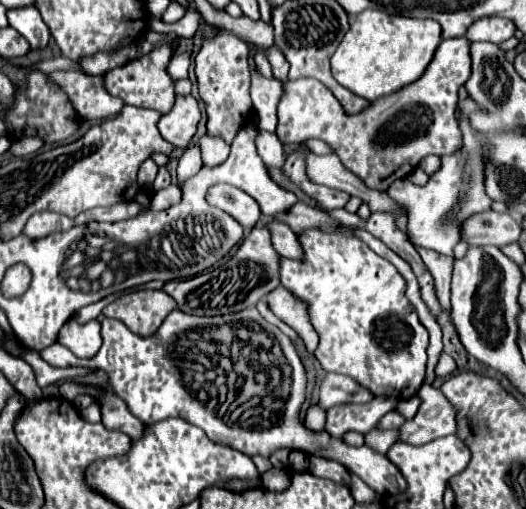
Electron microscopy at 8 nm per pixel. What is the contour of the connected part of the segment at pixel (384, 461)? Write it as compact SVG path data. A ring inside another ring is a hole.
M255 307L243 309L239 313L229 313L225 317L193 317L193 315L185 315L175 309L163 321L163 325L157 329L157 333L149 335L149 337L135 335L117 319L103 319L101 321L101 335L103 335L103 345L99 349L99 353L91 359L75 359L73 353L69 349L63 349L59 343L53 343L51 347L43 349L41 357L49 365L57 365L57 367L77 365L77 367L103 369L109 375L109 383L111 383L113 393L119 395L127 403L129 411L135 417L139 417L145 425L151 425L151 423L157 423L157 421L169 419L169 417L181 417L187 423L201 427L211 441L227 445L227 447L235 447L249 457L253 457L253 455L269 457L277 449L301 451L301 453L307 453L313 457L325 457L325 459L333 459L333 461L345 465L351 473L361 477L377 493L399 493L405 489L403 475L385 455L375 453L367 445L347 447L347 443L343 443L343 439L335 439L325 429L313 431L299 419L301 405L305 401L305 385L307 385L305 369L303 369L301 359L299 359L293 343L289 341L289 337L285 337L277 327L267 323ZM229 319L253 321L253 323L257 323L257 319L261 319L261 325L257 323L259 331L267 333L267 337L273 341L269 345L269 349L259 353L261 363L259 363L259 373L257 373L257 389L249 391L249 399L245 401L243 407L231 405L231 401L227 401L227 397L223 399L223 395L221 397L217 395L211 399L211 395L207 391L191 389L191 381L187 383L183 379L183 371L179 375L179 369L173 363L173 343L177 341L179 333L209 327L209 325L219 325ZM167 347L169 347L169 353L167 353ZM277 371L279 371L279 381L273 381ZM221 401L225 401L225 403L221 403Z

